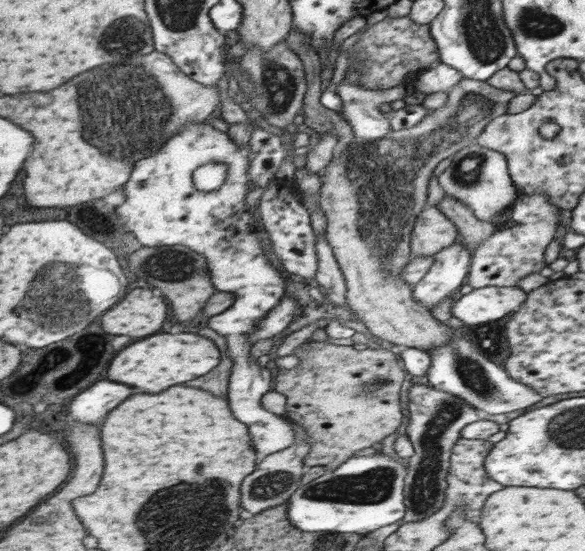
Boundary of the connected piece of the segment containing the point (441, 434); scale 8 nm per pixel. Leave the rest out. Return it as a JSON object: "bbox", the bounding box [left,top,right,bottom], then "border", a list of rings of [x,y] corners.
{"bbox":[403,381,482,523],"border":[[[425,381],[420,384],[416,383],[409,388],[408,400],[410,418],[406,436],[414,446],[414,455],[408,459],[409,467],[403,486],[406,506],[404,523],[424,520],[438,513],[444,507],[452,447],[456,445],[456,441],[461,437],[461,431],[466,425],[482,418],[477,408],[468,404],[468,401],[462,397],[440,391]]]}

